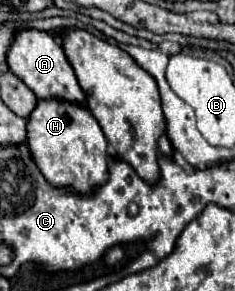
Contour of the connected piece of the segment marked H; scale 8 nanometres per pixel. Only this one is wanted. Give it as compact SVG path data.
M39 100L27 120L27 144L37 168L55 188L71 188L79 194L93 194L109 178L107 138L93 114L77 104Z

